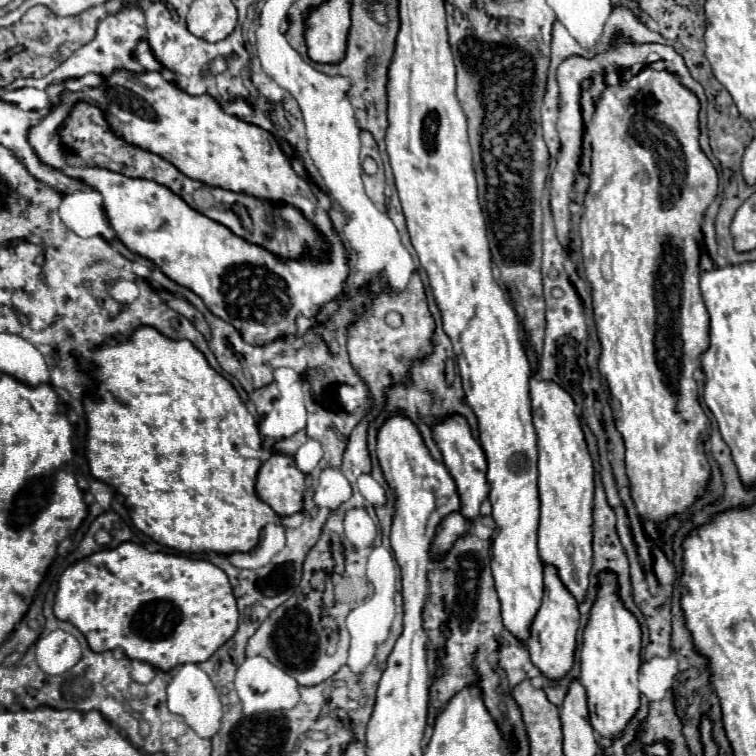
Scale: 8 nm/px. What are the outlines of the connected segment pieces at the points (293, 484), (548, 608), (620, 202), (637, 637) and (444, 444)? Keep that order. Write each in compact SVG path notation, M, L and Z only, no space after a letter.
M273 453L257 473L255 491L279 517L289 517L303 509L305 473L297 469L293 457Z
M553 565L543 567L543 577L545 577L545 593L543 593L543 601L541 601L539 611L531 621L527 647L529 647L529 655L531 655L533 665L539 667L543 675L547 675L551 679L559 679L565 673L569 673L569 669L573 667L575 635L579 629L579 611L577 611L575 597L563 585L563 581L559 579L557 569Z
M643 67L637 75L633 75L629 81L623 81L613 87L605 87L601 93L601 99L595 105L593 119L587 127L587 135L591 137L591 173L589 173L589 189L585 193L585 213L581 215L579 233L583 241L583 263L587 281L593 289L593 317L601 341L601 357L599 357L599 371L609 383L609 391L613 401L617 403L615 411L615 425L617 431L625 439L625 465L627 465L627 477L631 481L631 495L635 501L635 507L643 519L663 523L667 517L685 511L705 489L709 481L709 463L705 459L705 437L709 433L709 421L703 413L697 397L697 383L695 383L695 369L701 365L699 355L707 351L709 343L709 313L705 309L701 289L699 289L699 235L701 235L701 221L703 213L709 207L709 203L717 195L717 171L713 163L707 159L707 155L699 147L699 99L693 91L689 91L679 77L669 71L657 71L653 67Z
M611 571L599 573L597 599L589 611L589 621L583 629L583 647L581 647L581 685L587 691L589 699L589 717L593 729L601 735L599 745L607 747L611 739L617 739L627 721L639 709L639 687L637 687L637 669L639 669L639 649L641 649L641 627L635 615L623 605L619 597L617 575Z
M463 415L443 417L439 423L431 425L431 435L433 435L433 441L435 441L437 449L443 455L443 463L445 463L447 471L451 473L451 477L457 485L457 493L459 493L459 499L461 499L459 513L465 519L475 521L479 517L481 501L489 495L489 487L487 487L487 479L485 479L487 477L487 459L485 459L485 453L483 453L481 445L471 435L469 423Z

